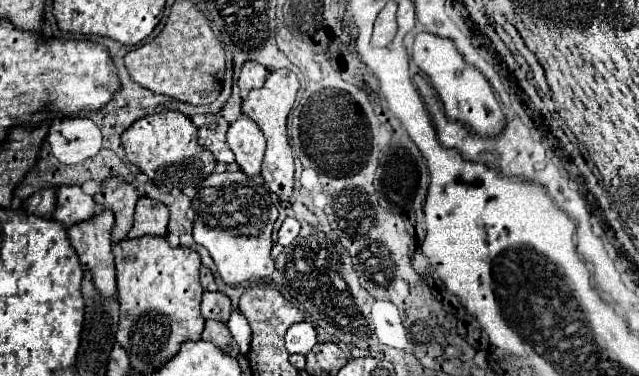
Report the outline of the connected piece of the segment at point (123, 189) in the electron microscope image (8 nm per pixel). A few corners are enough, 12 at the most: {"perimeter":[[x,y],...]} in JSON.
{"perimeter":[[121,178],[101,184],[95,204],[113,210],[113,244],[133,226],[137,190]]}

